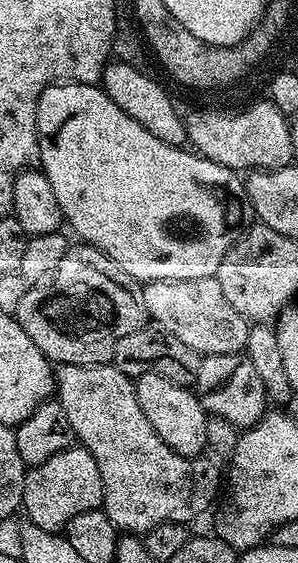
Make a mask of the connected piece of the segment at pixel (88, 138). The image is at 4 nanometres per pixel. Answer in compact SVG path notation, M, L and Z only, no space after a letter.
M68 81L50 83L41 90L41 95L37 99L35 121L37 122L40 170L44 171L47 181L51 181L51 189L55 189L55 197L59 200L59 209L64 222L68 226L70 223L77 230L77 235L81 238L78 240L107 253L107 257L111 257L111 261L115 261L115 265L119 265L119 269L127 269L127 273L131 273L131 277L142 284L151 281L175 281L176 279L216 276L223 257L235 242L233 227L237 227L241 223L241 203L243 207L245 185L238 172L210 159L205 159L185 147L172 147L167 145L167 141L159 141L159 137L147 133L147 129L143 129L143 125L139 125L139 121L127 117L127 113L123 113L123 109L119 109L119 105L115 105L115 101L111 101L111 97L107 97L105 90L92 83L70 83Z

